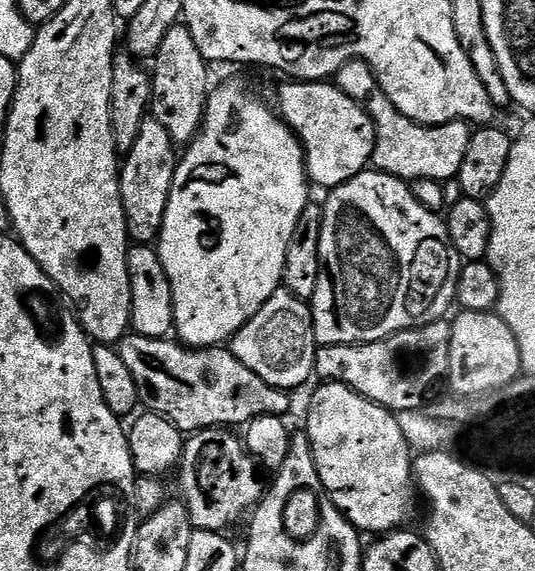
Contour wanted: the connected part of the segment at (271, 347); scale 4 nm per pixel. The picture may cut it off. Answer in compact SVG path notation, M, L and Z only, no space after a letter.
M281 291L272 296L250 319L233 335L230 342L230 351L243 365L250 367L258 379L266 379L275 389L293 391L299 385L304 385L308 380L313 380L316 372L316 336L314 335L314 323L309 302L295 297L293 293Z

